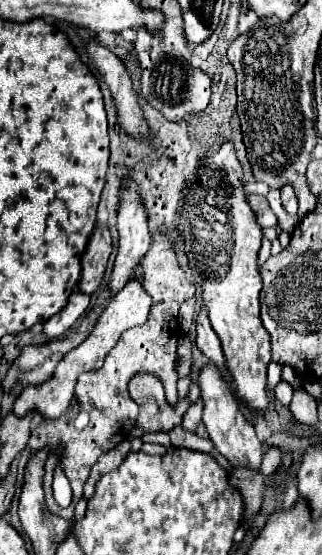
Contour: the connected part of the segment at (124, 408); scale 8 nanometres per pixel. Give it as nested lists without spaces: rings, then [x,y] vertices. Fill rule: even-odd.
[[[157,235],[151,241],[151,249],[143,257],[143,285],[145,291],[151,295],[153,305],[149,311],[149,319],[141,327],[133,327],[125,331],[119,339],[119,343],[107,353],[103,367],[83,373],[75,387],[75,397],[69,405],[69,409],[59,419],[45,419],[41,421],[33,431],[29,439],[31,451],[41,449],[45,445],[59,445],[63,451],[51,453],[45,463],[45,503],[49,511],[65,517],[67,521],[73,521],[73,509],[77,501],[83,497],[83,485],[87,481],[91,465],[97,461],[97,457],[113,447],[117,447],[121,441],[129,437],[129,431],[137,423],[139,405],[129,397],[127,383],[137,371],[149,371],[155,373],[165,387],[165,399],[169,405],[175,405],[179,401],[177,395],[177,341],[179,341],[179,307],[183,301],[191,299],[195,295],[195,283],[191,277],[179,267],[177,255],[173,251],[173,245],[167,237]],[[59,465],[71,483],[73,489],[73,501],[67,509],[61,509],[53,499],[53,471]]]

